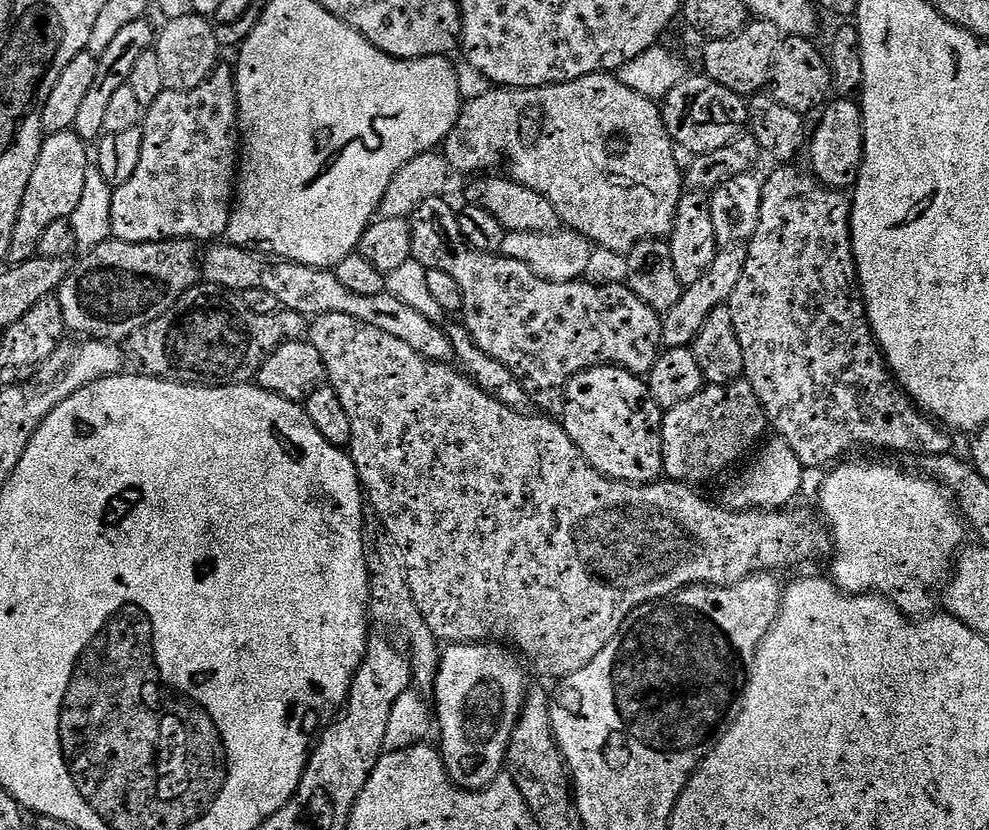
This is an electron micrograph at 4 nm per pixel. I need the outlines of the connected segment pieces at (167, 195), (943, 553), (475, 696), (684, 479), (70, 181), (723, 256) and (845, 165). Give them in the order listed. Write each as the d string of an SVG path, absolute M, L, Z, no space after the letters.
M217 66L208 80L202 82L202 86L194 86L194 90L186 90L185 92L164 91L158 98L158 102L154 102L146 109L142 121L142 131L144 133L142 158L138 158L138 170L134 170L130 182L122 182L122 186L118 186L114 190L111 207L112 236L122 242L130 242L131 244L153 244L159 240L219 241L227 233L228 223L230 222L230 214L234 203L234 185L238 175L238 153L242 147L241 141L238 139L238 98L236 97L236 78L233 69Z
M843 464L827 473L829 476L820 488L820 508L830 529L834 552L836 548L836 557L832 560L835 587L849 594L879 594L891 600L909 618L931 613L935 609L932 607L938 604L942 586L947 585L953 575L958 553L965 547L966 524L953 497L923 474L904 473L888 464Z
M496 642L448 644L443 649L434 689L434 716L438 721L438 732L440 728L440 754L444 757L448 777L458 788L489 788L505 771L510 738L514 734L514 726L518 722L520 711L524 709L526 695L524 672L520 669L515 655L517 656L515 651Z
M748 383L708 384L698 394L694 394L694 398L686 398L686 402L678 402L678 406L664 412L662 426L664 476L678 484L689 486L708 484L711 480L718 479L727 468L734 467L757 443L756 448L765 439L764 431L769 431L769 428L764 407L760 404L760 399L756 397L756 391Z
M72 130L51 133L45 137L26 194L22 198L22 206L18 210L18 222L12 231L8 259L13 265L35 257L42 234L59 219L71 218L74 210L77 210L84 191L86 170L90 165L90 152L86 148L85 141Z
M724 246L717 251L710 270L706 270L706 274L698 278L698 282L685 287L682 298L678 298L678 306L674 306L674 310L663 313L660 325L665 349L686 348L695 342L702 326L706 326L710 314L714 314L714 310L725 307L734 294L734 286L738 286L738 281L742 278L742 270L746 270L747 257L747 251L740 246Z
M836 98L823 112L824 117L821 118L816 133L813 136L811 133L810 143L806 148L806 157L808 156L809 162L812 163L811 175L827 188L851 189L864 161L864 111L855 99Z

